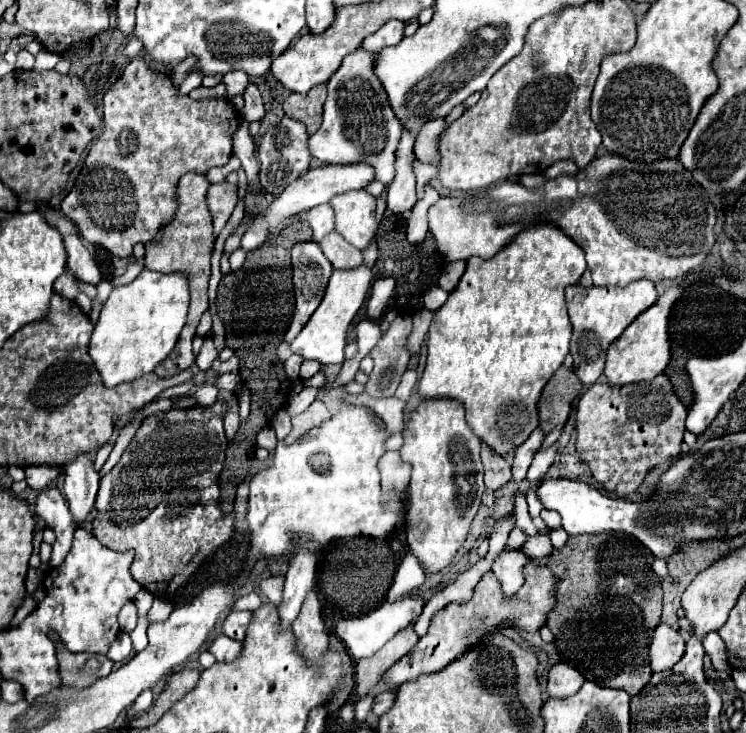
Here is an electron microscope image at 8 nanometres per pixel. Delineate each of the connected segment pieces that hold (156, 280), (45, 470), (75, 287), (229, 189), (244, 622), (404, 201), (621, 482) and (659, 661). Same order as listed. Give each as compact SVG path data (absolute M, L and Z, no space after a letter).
M144 268L134 282L116 286L102 304L88 346L88 354L104 386L112 388L154 372L154 368L172 352L186 322L186 312L188 282L184 274L158 274Z
M28 466L26 468L26 482L30 488L42 490L46 488L56 476L60 474L60 468L48 468L48 466Z
M64 272L64 274L54 282L54 290L56 290L58 294L62 294L64 298L74 300L76 294L80 292L80 284L78 284L76 276L72 276L70 272Z
M222 182L222 184L212 184L208 188L208 194L206 194L206 204L208 204L208 210L212 214L212 228L214 228L214 238L220 236L220 232L224 230L226 222L230 220L232 216L232 210L236 206L236 190L238 186L232 186L228 182Z
M234 610L234 612L230 612L226 622L224 622L224 634L234 638L234 640L242 640L246 636L250 620L252 620L252 612L250 610L242 610L242 612Z
M404 130L402 142L398 144L398 162L396 162L396 178L388 186L388 210L394 214L402 214L412 208L416 202L416 176L410 168L414 158L414 136Z
M660 374L650 382L630 384L622 388L610 388L606 386L606 382L596 382L586 388L586 392L578 398L576 404L576 452L580 460L590 466L592 476L604 490L616 496L626 496L638 490L648 470L680 454L684 420L686 406L676 398L666 374Z
M658 624L650 644L650 668L652 672L670 670L684 654L684 638L668 624Z

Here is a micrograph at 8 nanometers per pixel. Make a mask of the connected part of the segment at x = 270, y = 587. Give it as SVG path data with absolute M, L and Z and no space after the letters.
M274 576L274 578L262 582L262 592L274 606L278 606L278 602L280 602L282 586L284 586L284 576Z

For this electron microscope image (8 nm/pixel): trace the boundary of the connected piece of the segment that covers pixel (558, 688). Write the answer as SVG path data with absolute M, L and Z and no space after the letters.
M564 662L554 664L548 672L548 694L550 694L550 698L568 698L574 692L578 692L582 684L584 684L582 674Z

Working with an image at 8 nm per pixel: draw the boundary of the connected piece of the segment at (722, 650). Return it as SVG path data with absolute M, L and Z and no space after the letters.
M710 632L710 634L702 640L702 644L704 644L704 650L706 650L706 654L710 656L714 668L728 672L730 666L728 666L728 660L726 660L726 646L724 646L722 638L720 638L716 632Z

